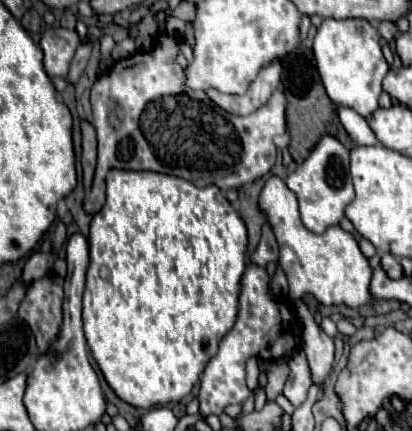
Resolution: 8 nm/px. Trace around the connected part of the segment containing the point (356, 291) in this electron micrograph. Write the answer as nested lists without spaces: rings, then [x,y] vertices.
[[[272,175],[266,181],[264,189],[260,191],[258,205],[278,241],[280,267],[288,277],[290,299],[300,299],[302,295],[310,293],[324,305],[348,305],[348,307],[362,307],[374,301],[370,293],[372,279],[370,263],[360,253],[358,243],[350,233],[346,233],[340,225],[330,225],[320,235],[308,231],[300,221],[296,195],[276,175]]]

